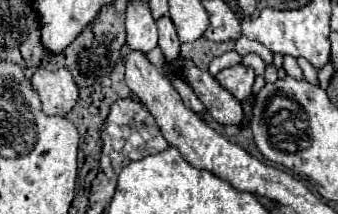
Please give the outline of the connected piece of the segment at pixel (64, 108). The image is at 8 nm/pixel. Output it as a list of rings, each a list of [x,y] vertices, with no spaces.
[[[39,69],[31,77],[31,87],[39,93],[45,115],[65,117],[73,109],[75,99],[79,95],[73,75],[67,69],[59,69],[59,71]]]

